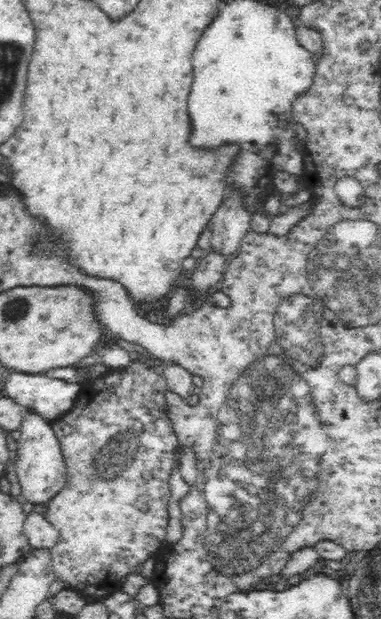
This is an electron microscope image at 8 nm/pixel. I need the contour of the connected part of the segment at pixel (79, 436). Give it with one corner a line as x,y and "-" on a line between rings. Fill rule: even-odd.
133,356
131,362
125,368
112,369
112,371
97,377
96,379
86,381
81,386
79,394
73,403
72,409
60,418
51,421
52,430
58,437
64,463
67,469
66,486
46,503
46,519
56,526
58,532
58,541
51,549
52,566
56,572
56,579
64,581
66,587
74,588
84,594
86,598
101,599
111,593
113,590
120,590
120,581
124,576
135,573
138,566
146,560
151,559
152,555
166,544
166,527
168,527
168,501
170,501
169,478
172,476
175,466
178,465
176,458
177,451
181,451
177,435
174,432
173,424
167,413
168,404
166,403
166,393
168,393
168,384
162,374
158,374
152,367
142,362
142,358
-
130,463
124,471
120,469
120,477
114,471
118,465
124,467

